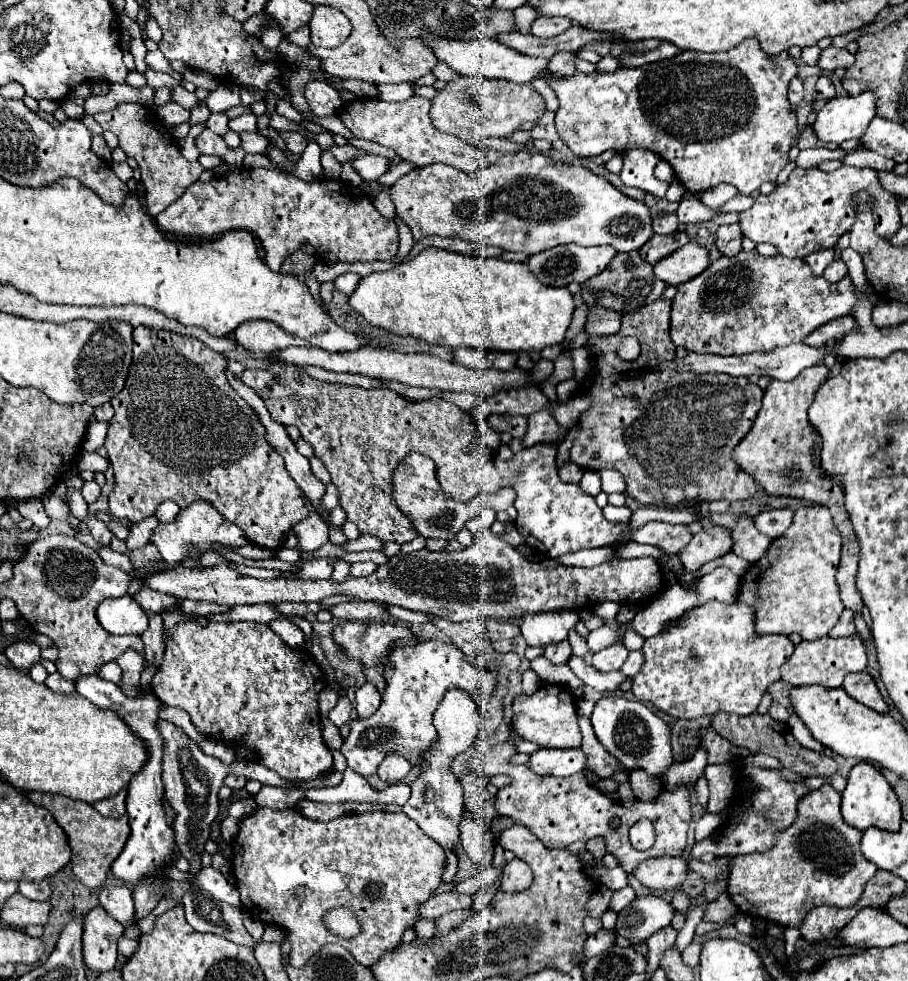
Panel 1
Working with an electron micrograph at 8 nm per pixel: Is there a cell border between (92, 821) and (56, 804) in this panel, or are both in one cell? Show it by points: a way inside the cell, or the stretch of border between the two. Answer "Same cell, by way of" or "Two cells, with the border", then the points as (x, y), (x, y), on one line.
Same cell, by way of (85, 821)

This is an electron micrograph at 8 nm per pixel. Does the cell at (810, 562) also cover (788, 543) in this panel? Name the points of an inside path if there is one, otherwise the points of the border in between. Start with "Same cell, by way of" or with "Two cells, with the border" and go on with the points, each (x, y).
Same cell, by way of (788, 553)

